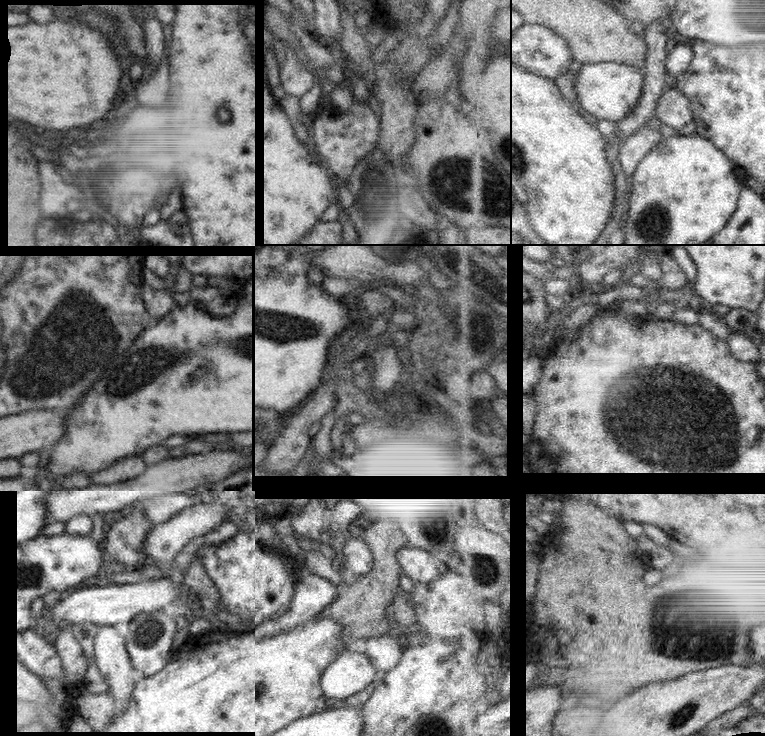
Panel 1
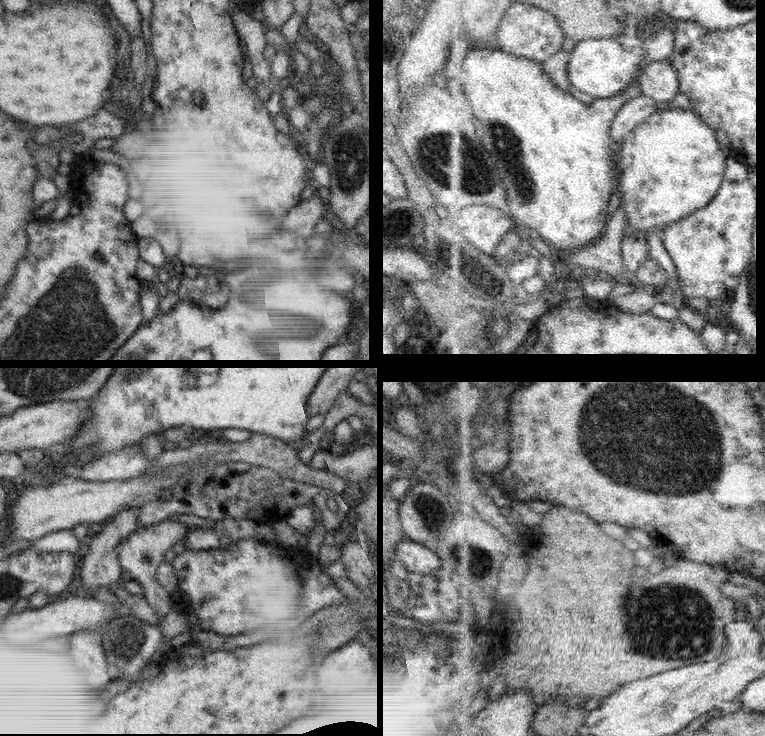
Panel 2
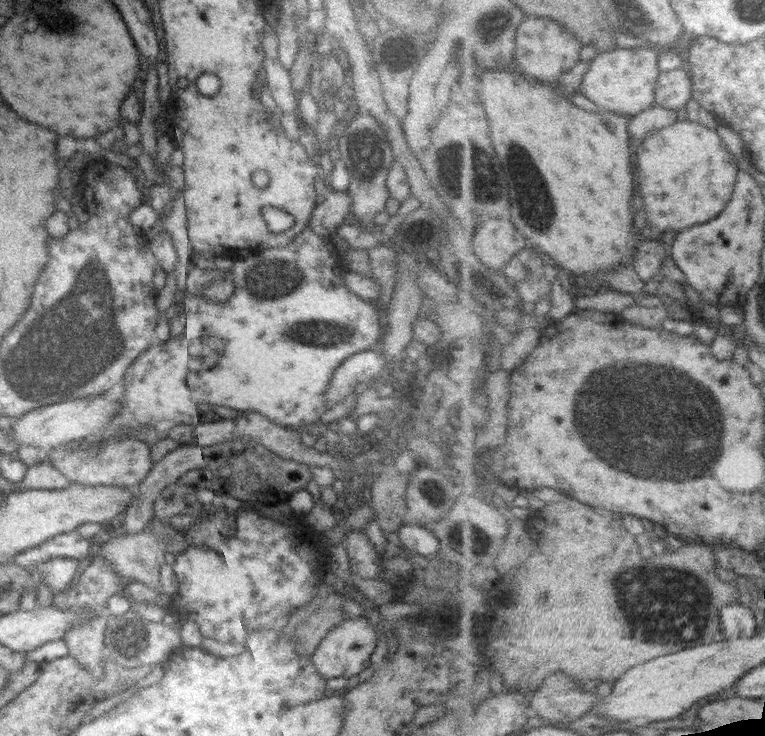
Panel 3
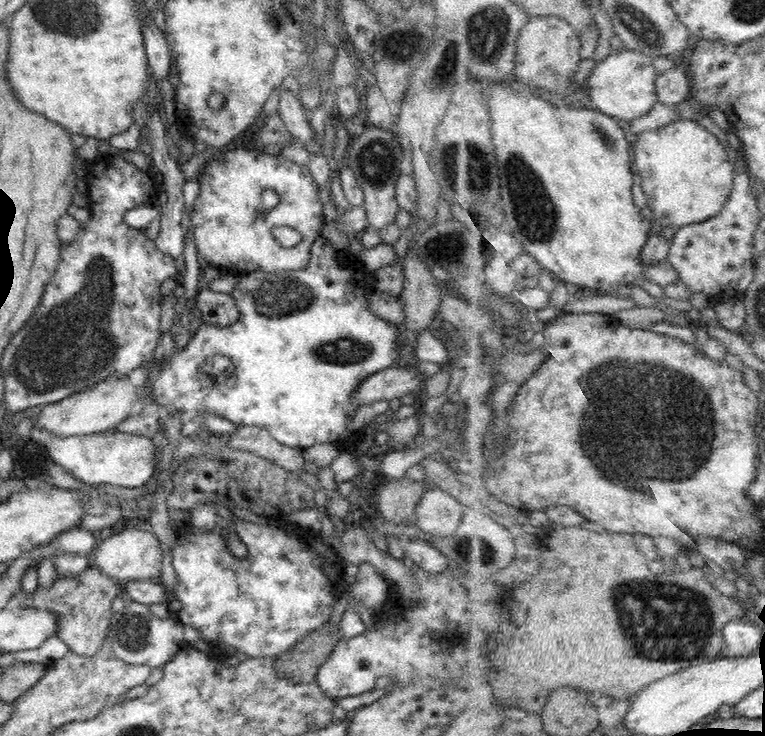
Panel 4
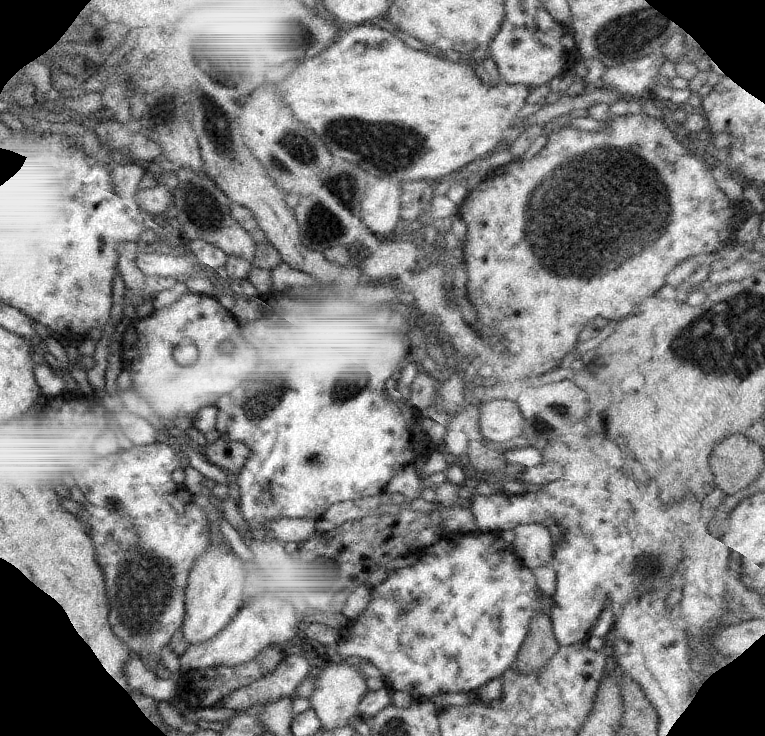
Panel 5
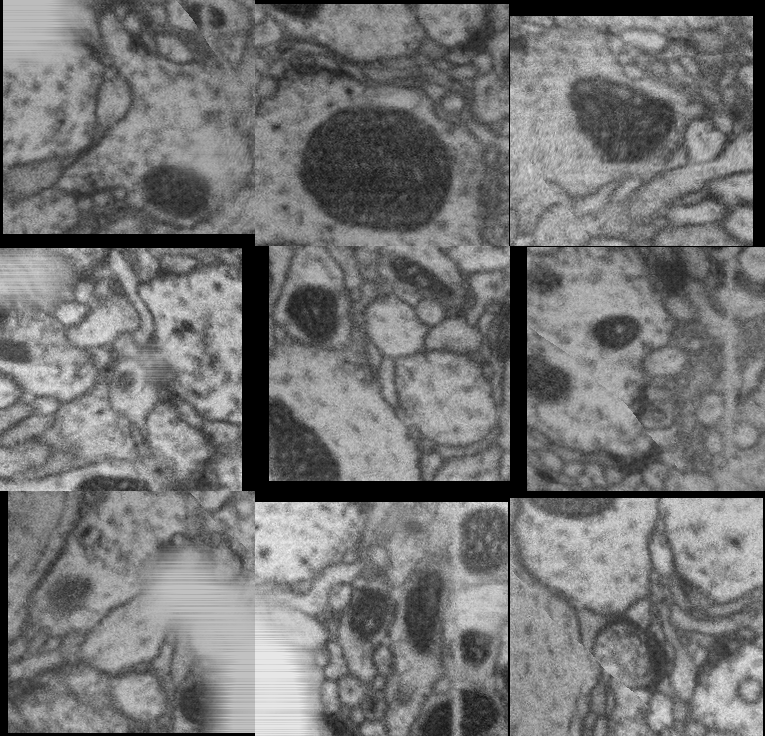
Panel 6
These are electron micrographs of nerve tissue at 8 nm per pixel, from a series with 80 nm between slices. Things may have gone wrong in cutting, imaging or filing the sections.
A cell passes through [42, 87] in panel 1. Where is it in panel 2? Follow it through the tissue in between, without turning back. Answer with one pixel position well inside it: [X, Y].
[50, 65]

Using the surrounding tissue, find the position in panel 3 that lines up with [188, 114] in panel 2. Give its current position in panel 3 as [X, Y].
[197, 102]

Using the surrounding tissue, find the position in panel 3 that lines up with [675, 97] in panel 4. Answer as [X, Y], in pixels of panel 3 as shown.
[680, 95]

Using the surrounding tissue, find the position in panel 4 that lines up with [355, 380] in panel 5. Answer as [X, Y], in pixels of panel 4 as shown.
[358, 353]

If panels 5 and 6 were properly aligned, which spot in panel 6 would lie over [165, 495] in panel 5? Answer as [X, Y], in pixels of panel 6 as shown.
[155, 541]

